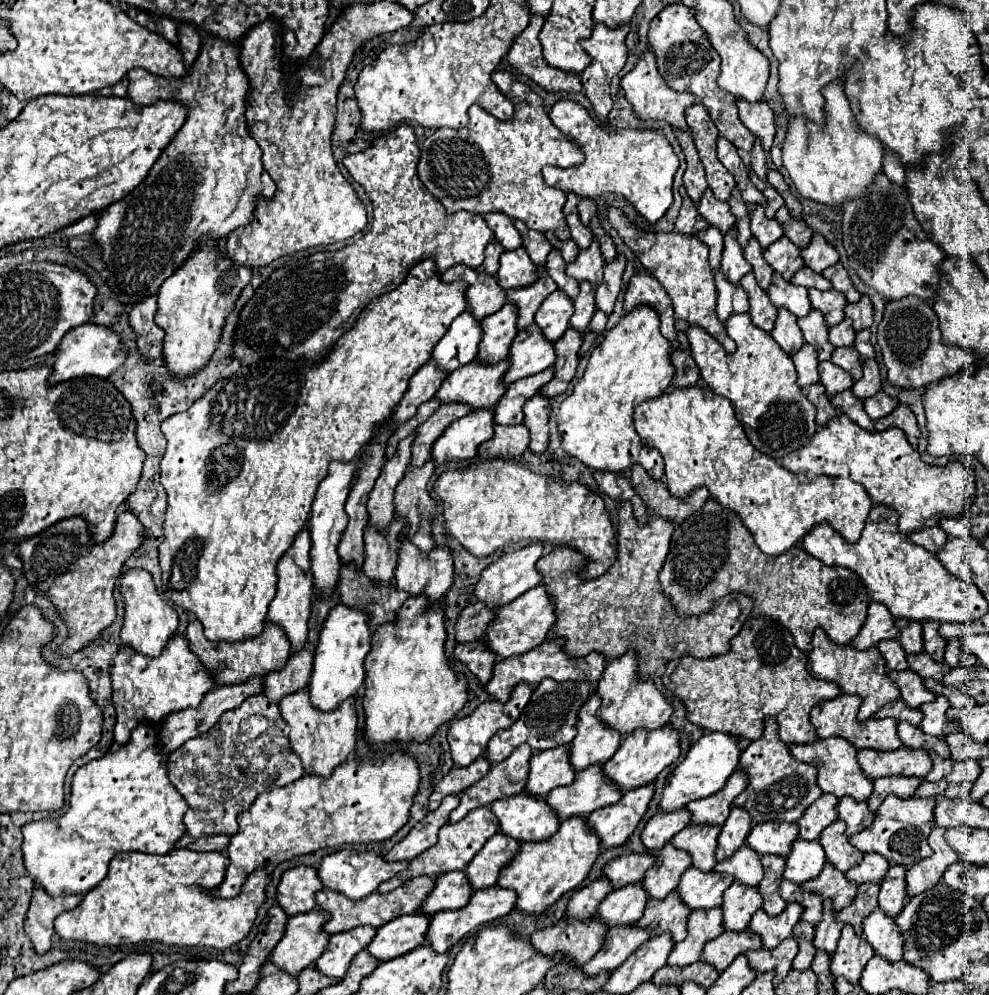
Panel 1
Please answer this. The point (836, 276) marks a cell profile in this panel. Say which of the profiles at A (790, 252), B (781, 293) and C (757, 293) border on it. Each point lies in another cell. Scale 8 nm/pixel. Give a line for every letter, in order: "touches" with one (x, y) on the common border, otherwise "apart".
A: apart
B: apart
C: apart

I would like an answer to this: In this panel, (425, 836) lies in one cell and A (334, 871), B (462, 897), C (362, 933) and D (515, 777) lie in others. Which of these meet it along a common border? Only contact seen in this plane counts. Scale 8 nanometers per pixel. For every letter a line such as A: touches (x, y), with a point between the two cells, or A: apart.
A: touches (394, 861)
B: apart
C: apart
D: touches (453, 809)

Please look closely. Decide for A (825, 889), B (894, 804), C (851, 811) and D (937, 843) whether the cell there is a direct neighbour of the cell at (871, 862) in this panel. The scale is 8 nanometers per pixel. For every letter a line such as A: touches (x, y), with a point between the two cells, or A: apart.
A: touches (850, 880)
B: touches (880, 855)
C: apart
D: apart

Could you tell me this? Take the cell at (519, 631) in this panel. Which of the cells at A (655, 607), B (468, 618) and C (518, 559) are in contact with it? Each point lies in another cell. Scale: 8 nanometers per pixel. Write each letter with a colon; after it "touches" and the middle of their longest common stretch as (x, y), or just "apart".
A: touches (553, 607)
B: touches (487, 624)
C: touches (518, 595)

